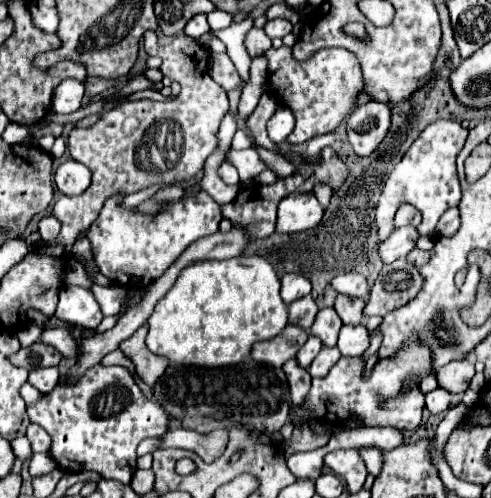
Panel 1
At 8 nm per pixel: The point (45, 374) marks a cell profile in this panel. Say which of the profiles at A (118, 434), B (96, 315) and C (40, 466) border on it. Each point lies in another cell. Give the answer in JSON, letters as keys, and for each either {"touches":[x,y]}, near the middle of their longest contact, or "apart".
{"A":{"touches":[52,389]},"B":"apart","C":"apart"}

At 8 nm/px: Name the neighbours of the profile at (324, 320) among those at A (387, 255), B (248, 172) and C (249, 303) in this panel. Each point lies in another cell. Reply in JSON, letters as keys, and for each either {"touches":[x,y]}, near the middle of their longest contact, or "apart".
{"A":"apart","B":"apart","C":"apart"}

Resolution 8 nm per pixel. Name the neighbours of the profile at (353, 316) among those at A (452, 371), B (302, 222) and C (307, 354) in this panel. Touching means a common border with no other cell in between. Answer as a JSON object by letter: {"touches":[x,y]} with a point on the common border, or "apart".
{"A":"apart","B":"apart","C":"apart"}

